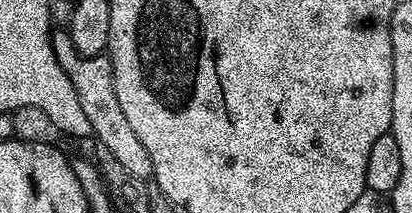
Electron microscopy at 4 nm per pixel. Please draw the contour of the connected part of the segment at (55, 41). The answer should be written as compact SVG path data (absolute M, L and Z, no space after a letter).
M55 28L51 32L50 42L60 67L72 79L72 87L76 87L76 99L80 99L80 107L90 124L93 140L108 147L108 151L112 151L113 157L125 167L128 175L143 179L153 178L152 159L148 156L144 143L140 143L136 131L132 131L132 126L128 124L128 119L120 108L120 99L116 99L114 68L109 56L81 57L65 28Z

